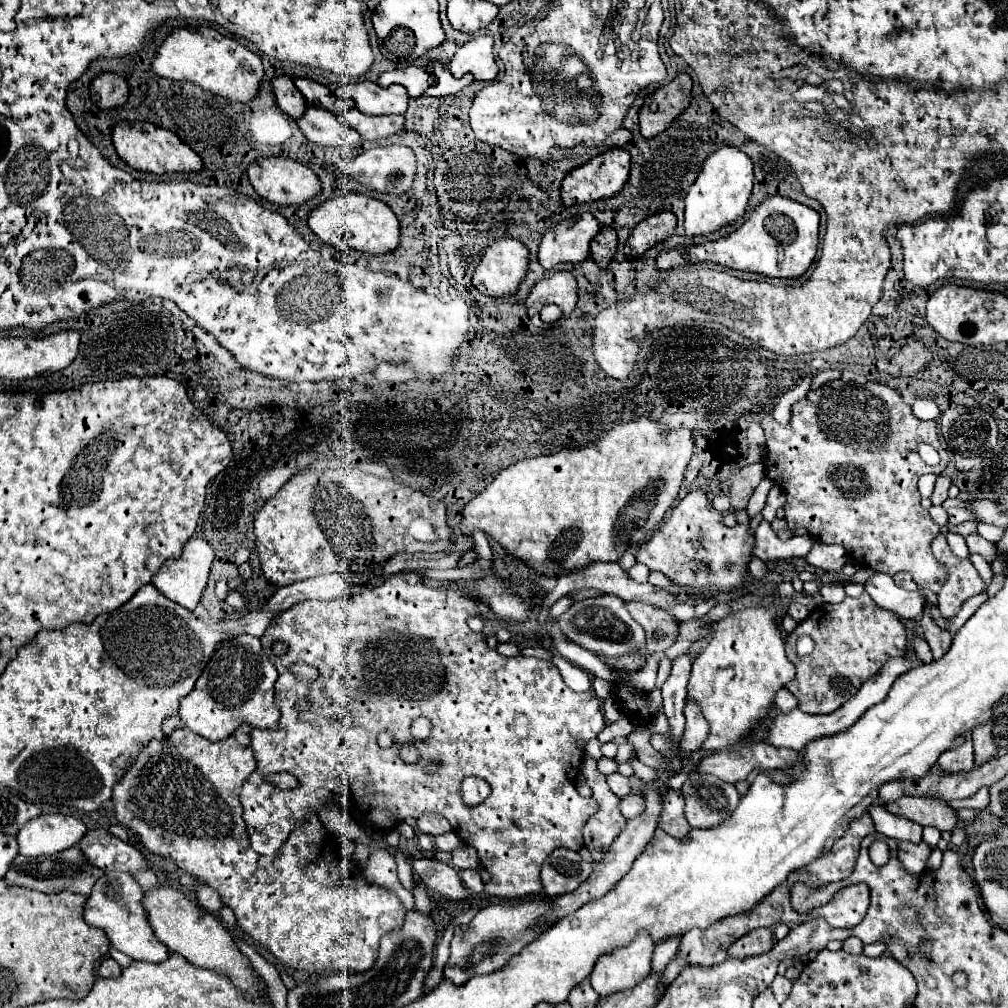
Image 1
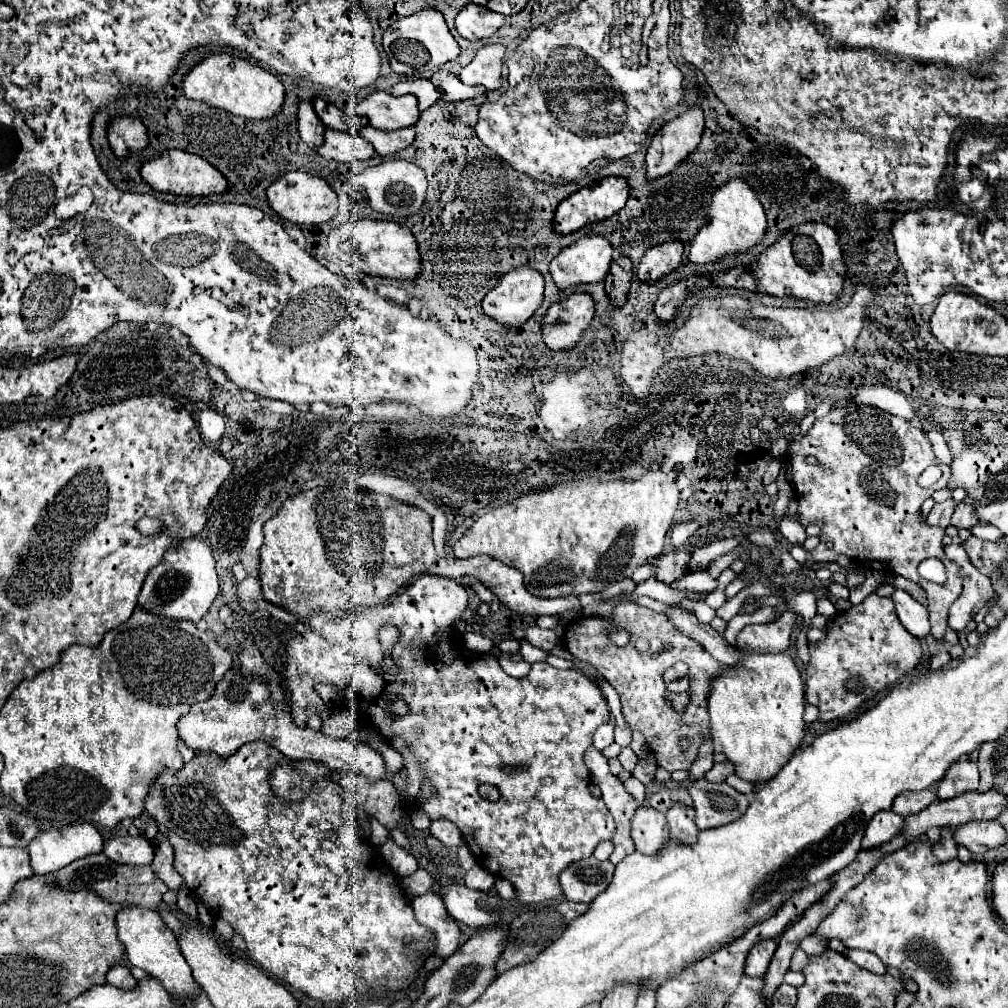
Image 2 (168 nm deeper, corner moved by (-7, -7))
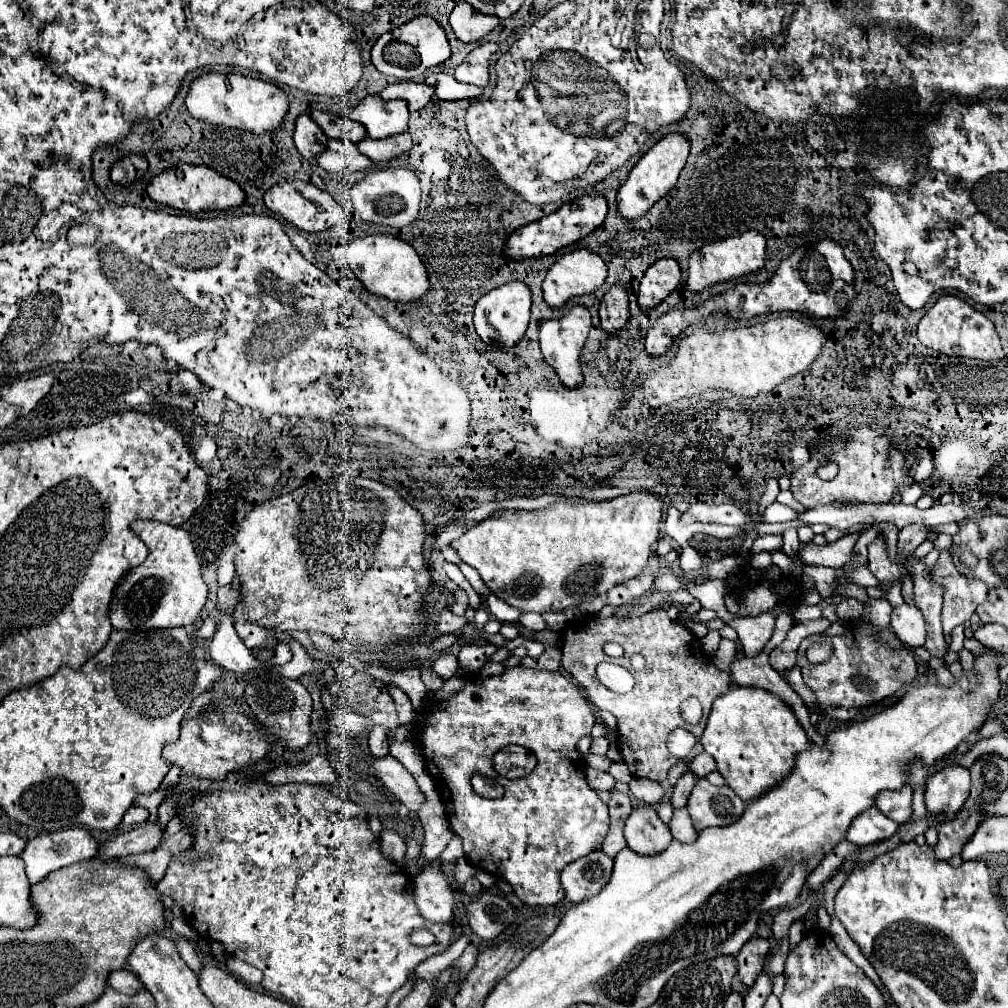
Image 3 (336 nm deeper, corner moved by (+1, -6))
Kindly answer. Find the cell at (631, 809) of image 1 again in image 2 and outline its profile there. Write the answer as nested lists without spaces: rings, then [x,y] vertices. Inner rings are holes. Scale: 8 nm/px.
[[[640,805],[632,817],[632,839],[636,843],[636,851],[654,855],[668,841],[664,813],[650,805]]]

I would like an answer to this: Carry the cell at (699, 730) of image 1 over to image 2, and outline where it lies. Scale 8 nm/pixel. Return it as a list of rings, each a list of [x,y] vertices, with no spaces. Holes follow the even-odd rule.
[[[704,737],[702,745],[698,747],[698,757],[690,767],[690,779],[700,779],[704,777],[704,773],[708,769],[712,769],[714,765],[714,747],[712,747],[712,739]]]

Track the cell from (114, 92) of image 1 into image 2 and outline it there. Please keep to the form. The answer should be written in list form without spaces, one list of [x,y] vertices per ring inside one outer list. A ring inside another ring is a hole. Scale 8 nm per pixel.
[[[118,115],[108,125],[108,141],[118,157],[126,157],[128,153],[136,153],[148,145],[146,127],[136,117]]]

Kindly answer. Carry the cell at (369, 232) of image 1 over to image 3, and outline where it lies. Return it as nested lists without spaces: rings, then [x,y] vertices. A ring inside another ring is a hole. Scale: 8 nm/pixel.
[[[376,234],[350,242],[346,246],[346,262],[366,290],[376,296],[396,302],[416,302],[430,290],[426,268],[414,248],[392,234]]]

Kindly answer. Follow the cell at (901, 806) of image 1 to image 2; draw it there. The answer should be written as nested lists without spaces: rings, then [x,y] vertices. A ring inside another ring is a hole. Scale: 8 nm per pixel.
[[[970,821],[958,827],[950,827],[958,845],[964,845],[972,855],[980,855],[986,849],[998,847],[1006,841],[1006,833],[998,821]]]

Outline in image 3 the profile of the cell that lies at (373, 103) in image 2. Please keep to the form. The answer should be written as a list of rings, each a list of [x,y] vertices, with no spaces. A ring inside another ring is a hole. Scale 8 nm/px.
[[[366,96],[350,112],[350,118],[364,124],[372,140],[388,138],[408,130],[408,108],[404,100],[384,102],[380,96]]]

